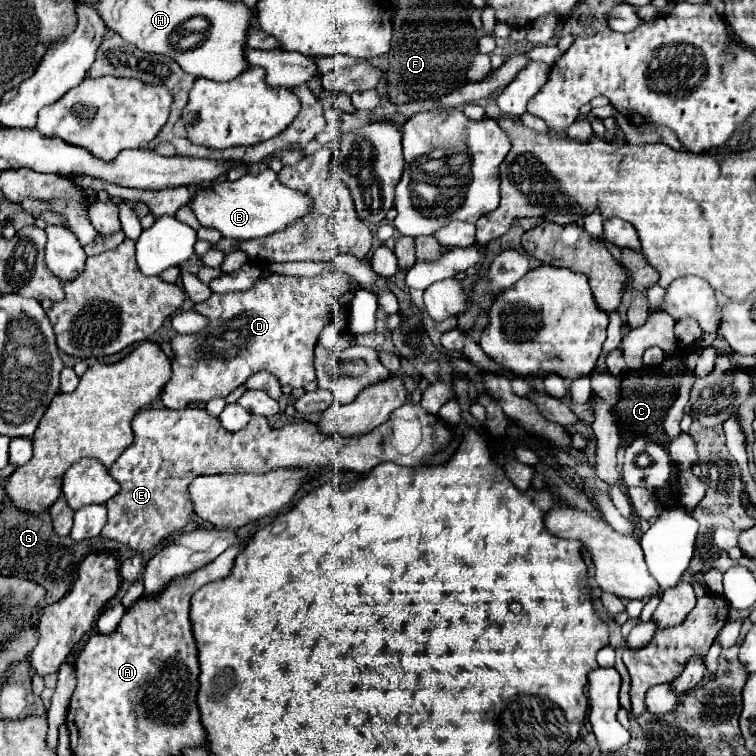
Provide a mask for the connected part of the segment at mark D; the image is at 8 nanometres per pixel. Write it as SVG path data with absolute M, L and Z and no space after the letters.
M328 272L316 278L270 274L266 278L260 278L250 290L212 294L208 300L194 304L194 310L208 318L208 326L194 336L174 334L170 338L170 346L174 352L172 376L162 390L162 404L166 408L186 408L190 402L208 402L214 396L226 398L234 388L244 384L252 374L260 370L268 370L270 374L274 374L282 386L288 384L292 388L304 388L304 384L316 378L312 352L320 332L332 320L332 314L350 306L350 298L356 290L358 282L342 272Z

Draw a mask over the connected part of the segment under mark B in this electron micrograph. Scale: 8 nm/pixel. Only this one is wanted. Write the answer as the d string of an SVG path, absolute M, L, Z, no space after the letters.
M270 168L262 170L260 174L244 174L236 182L216 180L208 186L200 186L190 200L190 208L198 222L206 228L216 228L222 232L224 238L234 240L248 240L248 238L262 238L266 234L274 234L284 230L294 220L312 212L312 200L296 190L288 190L284 184L278 182L276 172Z

